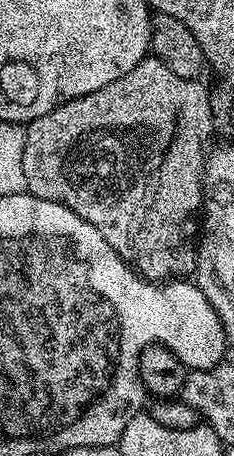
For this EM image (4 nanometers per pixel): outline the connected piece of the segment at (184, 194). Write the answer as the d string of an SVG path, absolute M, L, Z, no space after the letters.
M148 57L142 59L133 69L129 69L129 73L125 73L125 77L121 77L117 81L113 81L113 85L105 85L105 89L97 89L97 93L85 93L81 97L77 97L73 101L65 101L60 107L55 107L49 113L45 113L41 117L37 117L32 123L26 124L25 130L25 149L23 150L23 164L25 165L25 185L27 186L26 194L36 195L45 201L53 201L65 205L69 209L73 209L73 213L77 213L77 217L81 217L85 221L89 221L89 225L93 225L93 229L97 229L97 233L101 233L101 237L105 237L105 241L109 241L109 245L115 252L121 256L135 271L138 271L144 279L152 281L175 281L180 277L187 277L194 272L195 257L197 254L197 236L201 231L201 212L203 210L203 160L208 154L209 146L207 142L211 139L211 123L213 124L213 99L207 96L207 91L202 87L203 83L198 79L186 79L185 77L177 77L172 70L167 69L165 64L157 58Z

